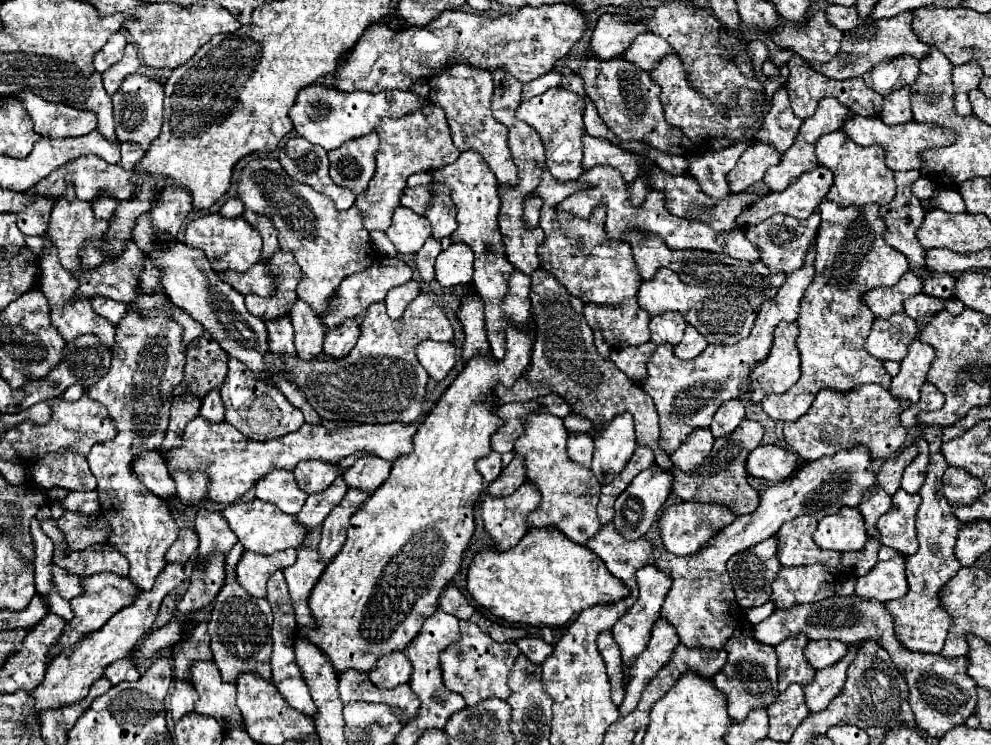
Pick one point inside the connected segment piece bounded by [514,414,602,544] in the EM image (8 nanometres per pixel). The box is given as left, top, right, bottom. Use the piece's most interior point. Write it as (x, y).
(569, 492)

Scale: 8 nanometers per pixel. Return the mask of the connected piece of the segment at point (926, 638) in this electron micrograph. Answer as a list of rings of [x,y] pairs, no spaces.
[[[924,426],[924,438],[930,446],[930,468],[924,486],[920,488],[922,504],[916,514],[916,534],[918,534],[918,552],[906,558],[906,576],[908,576],[908,594],[886,602],[888,612],[894,618],[894,632],[898,642],[908,648],[910,652],[922,652],[922,654],[940,654],[944,648],[946,634],[952,624],[952,616],[948,616],[946,608],[940,602],[940,590],[942,586],[962,568],[960,560],[954,556],[954,544],[958,526],[962,522],[952,514],[950,504],[944,500],[940,492],[940,478],[946,470],[946,460],[940,454],[940,440],[942,428],[940,426]]]

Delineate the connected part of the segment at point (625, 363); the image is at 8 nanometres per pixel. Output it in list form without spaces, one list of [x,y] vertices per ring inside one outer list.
[[[646,342],[642,346],[630,346],[624,350],[612,350],[610,360],[632,380],[646,380],[646,360],[652,356],[656,344]]]

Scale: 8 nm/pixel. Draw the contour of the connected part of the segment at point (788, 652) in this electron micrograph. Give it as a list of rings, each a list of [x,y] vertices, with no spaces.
[[[796,636],[796,638],[788,638],[782,644],[776,646],[776,654],[778,654],[778,690],[784,692],[790,684],[800,684],[806,686],[810,684],[810,680],[814,680],[816,670],[810,668],[806,656],[804,656],[804,648],[808,644],[806,636]]]

